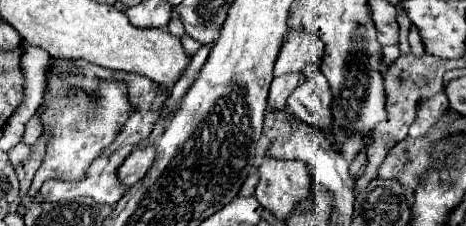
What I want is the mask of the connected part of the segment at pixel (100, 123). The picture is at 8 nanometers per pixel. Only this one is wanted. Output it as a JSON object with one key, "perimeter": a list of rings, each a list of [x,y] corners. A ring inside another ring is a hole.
{"perimeter":[[[53,58],[51,62],[53,64],[47,72],[47,92],[43,98],[43,110],[39,114],[43,134],[47,136],[47,146],[37,176],[33,178],[31,190],[28,190],[31,200],[34,200],[37,190],[45,180],[83,180],[91,162],[99,158],[109,144],[115,142],[121,128],[131,118],[131,112],[135,112],[133,104],[129,102],[129,92],[123,80],[99,78],[99,88],[89,94],[81,88],[83,74],[77,76],[77,72],[73,72],[73,60]],[[61,70],[65,70],[67,74],[61,76]]]}

